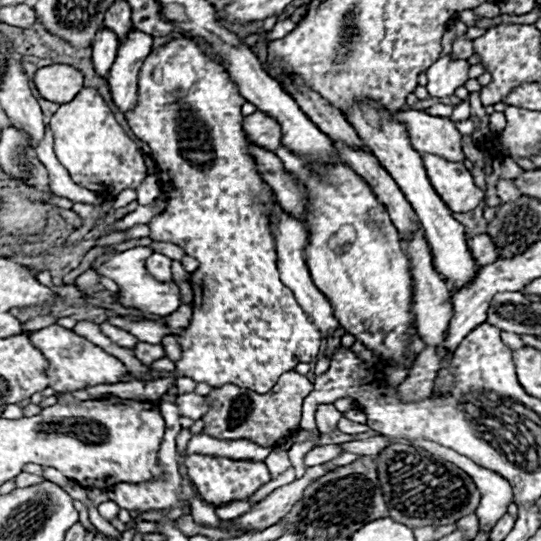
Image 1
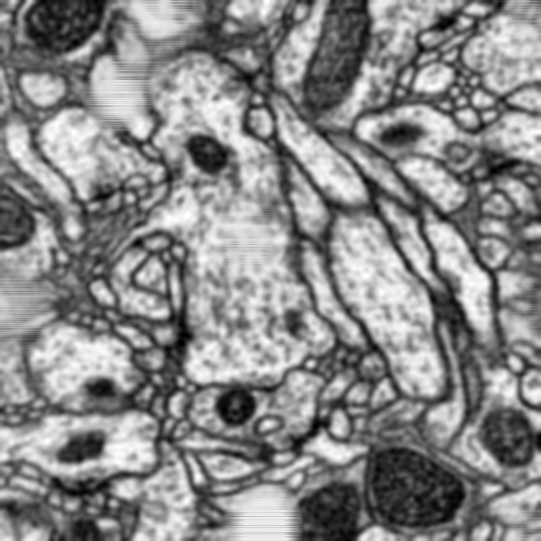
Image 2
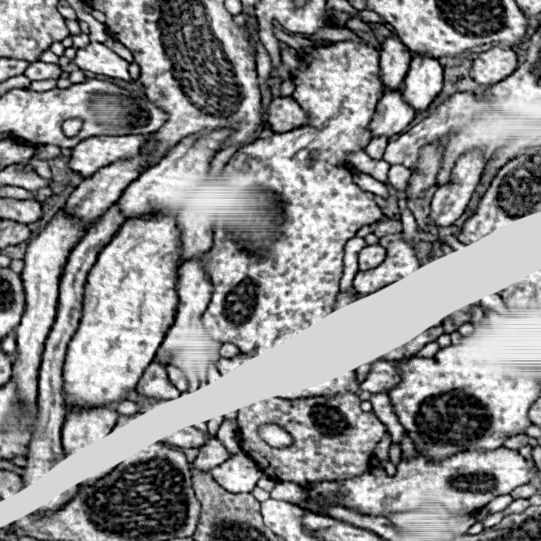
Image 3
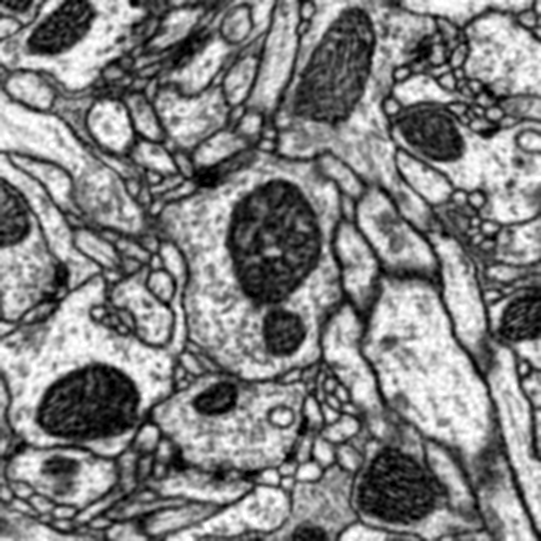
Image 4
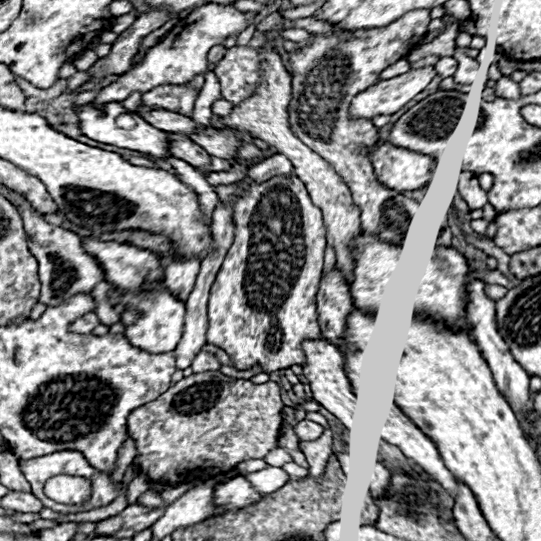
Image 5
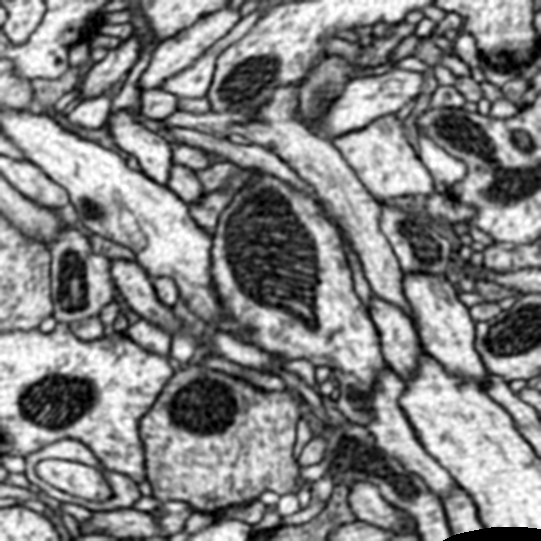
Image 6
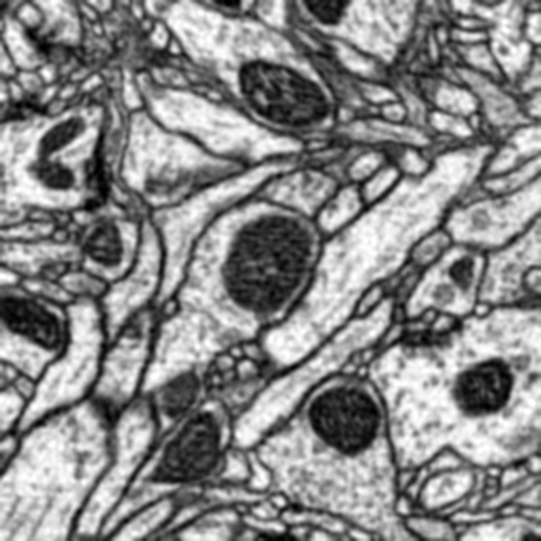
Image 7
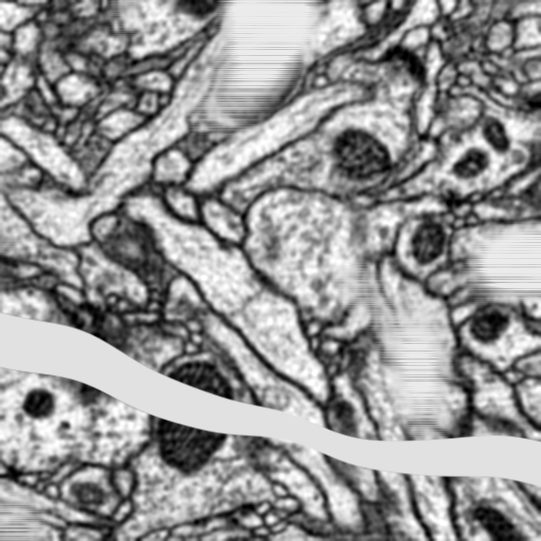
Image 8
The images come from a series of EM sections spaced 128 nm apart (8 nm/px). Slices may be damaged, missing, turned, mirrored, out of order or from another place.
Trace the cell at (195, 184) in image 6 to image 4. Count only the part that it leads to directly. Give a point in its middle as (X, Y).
(153, 156)

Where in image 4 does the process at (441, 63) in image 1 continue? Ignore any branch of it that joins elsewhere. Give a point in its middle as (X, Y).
(423, 88)

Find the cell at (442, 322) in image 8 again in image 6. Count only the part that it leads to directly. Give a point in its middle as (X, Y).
(351, 204)

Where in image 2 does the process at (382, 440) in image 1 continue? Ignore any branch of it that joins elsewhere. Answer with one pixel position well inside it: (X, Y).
(334, 454)

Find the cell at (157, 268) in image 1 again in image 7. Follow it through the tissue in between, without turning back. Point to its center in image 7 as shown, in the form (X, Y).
(375, 292)

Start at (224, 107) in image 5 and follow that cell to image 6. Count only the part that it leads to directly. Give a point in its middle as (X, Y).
(192, 105)

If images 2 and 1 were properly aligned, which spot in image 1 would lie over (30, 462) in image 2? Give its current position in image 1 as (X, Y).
(42, 455)

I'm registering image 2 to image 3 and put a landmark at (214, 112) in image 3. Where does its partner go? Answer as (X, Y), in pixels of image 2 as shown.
(314, 124)

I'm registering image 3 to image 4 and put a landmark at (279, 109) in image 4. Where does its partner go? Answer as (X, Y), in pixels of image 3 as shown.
(257, 101)

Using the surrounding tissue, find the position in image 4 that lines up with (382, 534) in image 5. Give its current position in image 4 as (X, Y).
(362, 536)

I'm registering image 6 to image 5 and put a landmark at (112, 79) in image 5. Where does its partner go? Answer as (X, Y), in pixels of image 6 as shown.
(124, 74)

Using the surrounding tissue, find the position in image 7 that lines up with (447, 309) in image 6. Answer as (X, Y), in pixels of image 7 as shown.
(87, 293)

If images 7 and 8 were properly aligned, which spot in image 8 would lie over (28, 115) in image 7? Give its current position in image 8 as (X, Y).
(522, 103)

